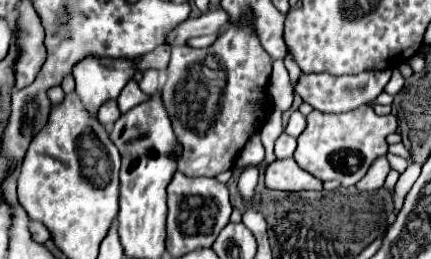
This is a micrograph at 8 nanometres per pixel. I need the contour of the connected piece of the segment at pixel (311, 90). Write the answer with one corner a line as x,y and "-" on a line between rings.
391,69
385,71
365,71
363,75
301,75
299,83
295,85
295,93
301,95
305,103
309,103
313,109
323,113
345,113
351,109
357,109
369,101
375,101
377,95
385,89
387,81
391,79

